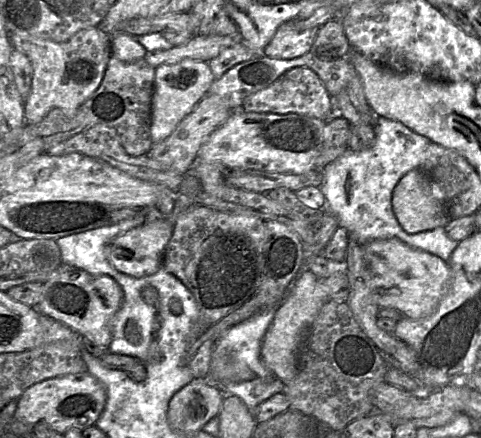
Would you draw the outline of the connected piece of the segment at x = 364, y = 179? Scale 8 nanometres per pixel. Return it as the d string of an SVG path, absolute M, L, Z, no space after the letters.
M377 116L374 131L375 140L372 146L363 151L348 149L325 167L319 186L326 198L325 208L337 218L340 227L348 231L351 242L366 243L377 239L397 238L413 248L426 251L448 262L459 242L452 240L448 236L445 227L437 227L418 233L408 233L398 222L392 208L392 195L395 186L409 171L420 168L422 164L422 152L433 142L415 133L402 123L383 116Z

